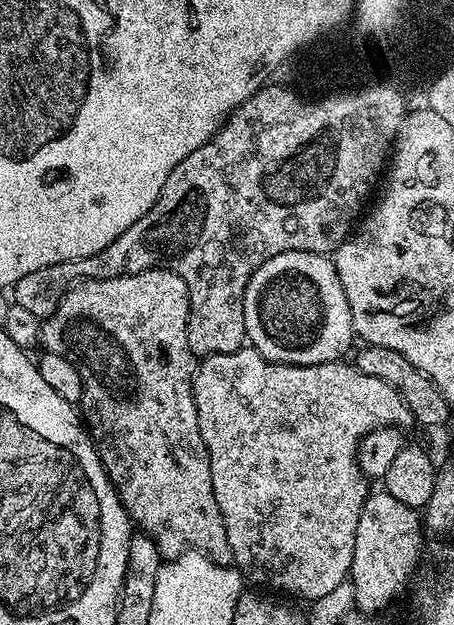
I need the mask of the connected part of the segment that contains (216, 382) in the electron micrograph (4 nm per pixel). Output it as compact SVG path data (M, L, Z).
M243 346L235 352L205 357L194 373L194 401L200 434L208 450L212 490L220 506L224 530L228 534L228 546L234 555L233 563L249 583L251 580L254 584L267 584L270 588L291 592L302 600L325 601L332 590L336 590L336 586L347 583L356 546L356 526L360 522L360 511L350 509L350 468L352 472L358 467L358 441L383 426L397 426L406 430L409 424L415 423L414 415L402 401L402 395L388 386L388 382L380 382L380 378L372 378L372 374L364 374L353 363L346 363L329 360L326 364L276 364L266 360L252 346Z

